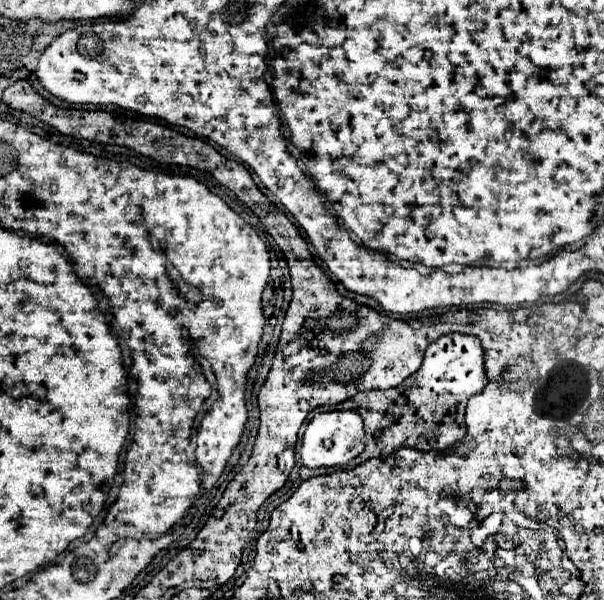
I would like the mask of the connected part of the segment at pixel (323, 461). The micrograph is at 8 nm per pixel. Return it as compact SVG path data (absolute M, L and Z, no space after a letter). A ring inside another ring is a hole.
M327 411L317 413L301 439L301 461L305 467L335 467L345 465L353 457L357 457L365 447L365 431L363 419L355 411Z

